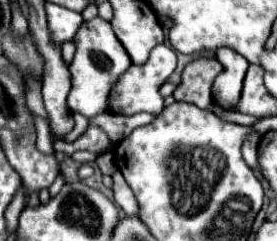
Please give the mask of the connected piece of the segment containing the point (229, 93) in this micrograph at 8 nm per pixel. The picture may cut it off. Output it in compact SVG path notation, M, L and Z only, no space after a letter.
M218 49L216 59L222 63L224 69L212 85L214 103L224 109L236 109L242 93L242 81L250 63L244 61L244 57L240 57L238 53L232 53L232 49Z

